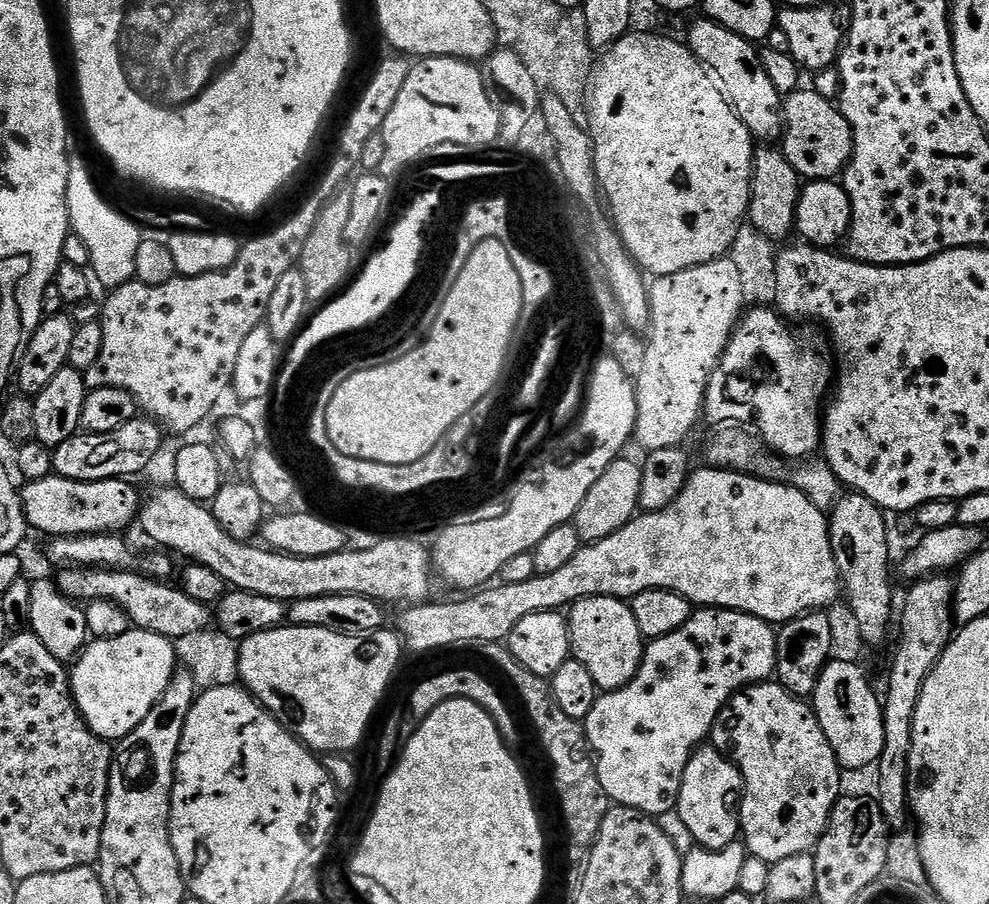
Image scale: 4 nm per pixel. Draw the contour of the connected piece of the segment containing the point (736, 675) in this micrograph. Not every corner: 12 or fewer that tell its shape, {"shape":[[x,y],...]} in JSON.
{"shape":[[693,611],[582,721],[613,805],[675,809],[773,625]]}

